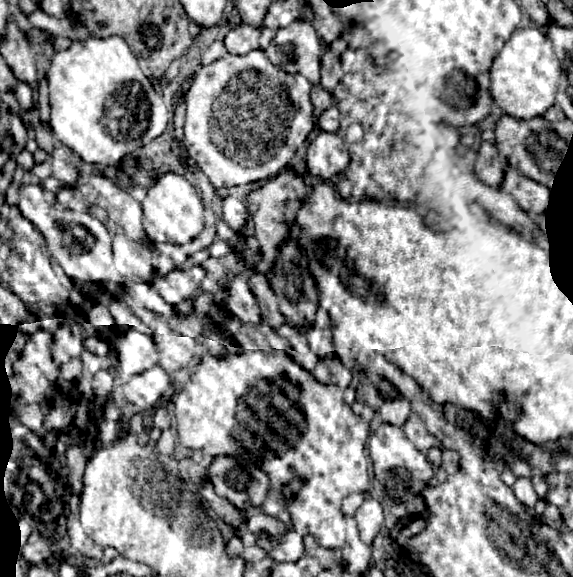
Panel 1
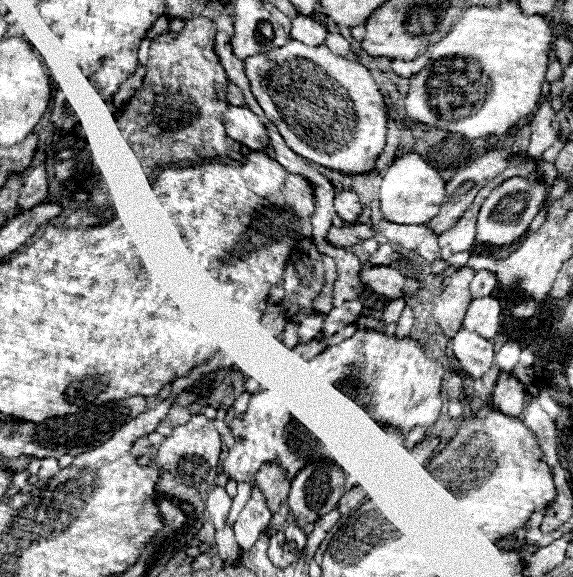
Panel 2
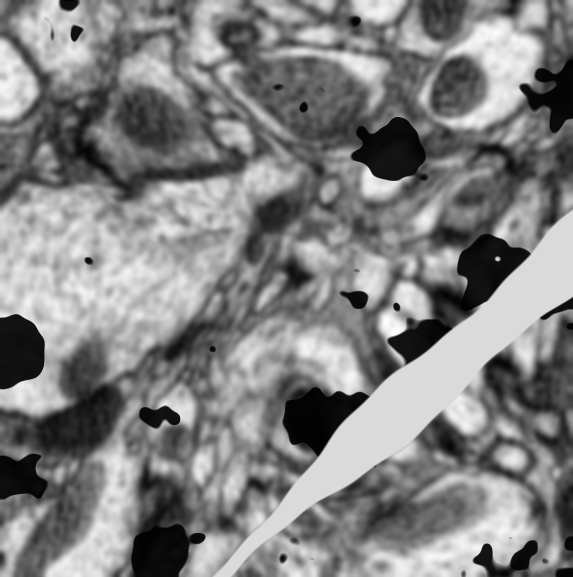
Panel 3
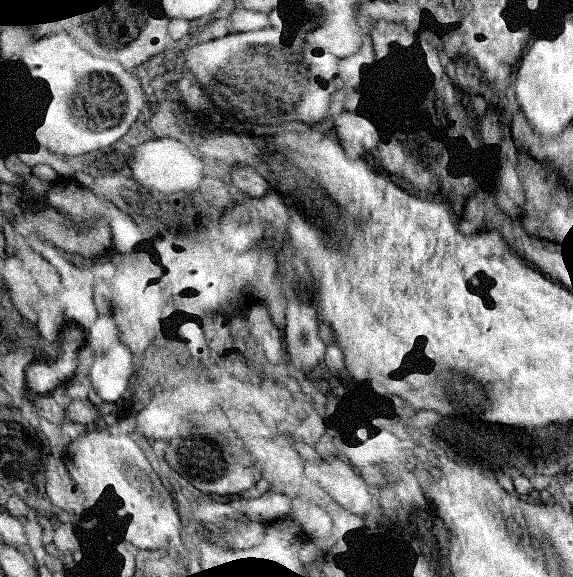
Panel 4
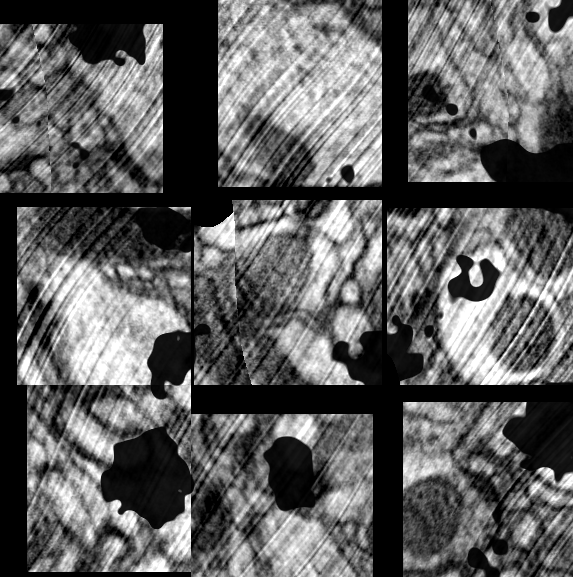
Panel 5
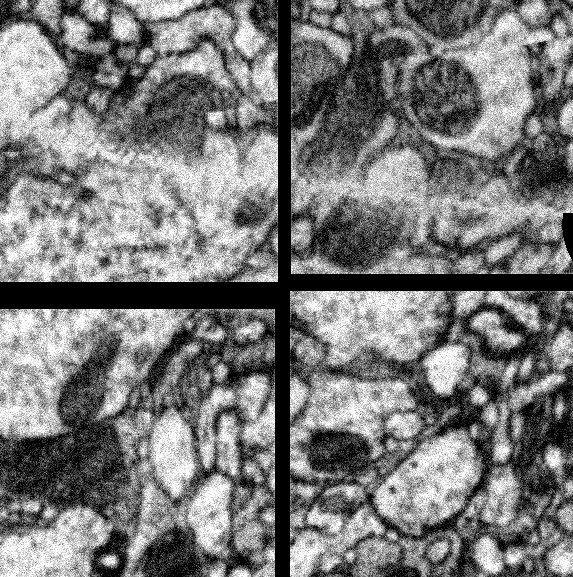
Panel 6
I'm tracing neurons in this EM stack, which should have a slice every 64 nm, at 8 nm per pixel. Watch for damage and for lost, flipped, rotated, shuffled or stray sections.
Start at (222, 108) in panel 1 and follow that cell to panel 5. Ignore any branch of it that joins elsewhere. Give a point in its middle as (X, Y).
(281, 267)

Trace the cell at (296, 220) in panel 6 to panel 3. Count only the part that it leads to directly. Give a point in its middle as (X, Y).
(335, 236)

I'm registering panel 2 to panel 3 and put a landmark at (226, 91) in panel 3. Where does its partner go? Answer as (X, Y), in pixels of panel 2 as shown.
(248, 85)

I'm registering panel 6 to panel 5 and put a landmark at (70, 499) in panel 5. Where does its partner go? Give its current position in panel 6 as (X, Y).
(529, 267)

